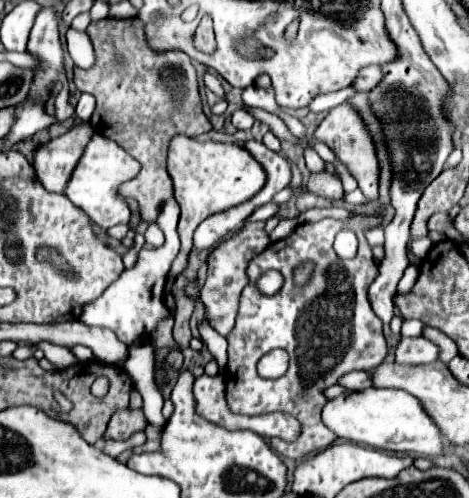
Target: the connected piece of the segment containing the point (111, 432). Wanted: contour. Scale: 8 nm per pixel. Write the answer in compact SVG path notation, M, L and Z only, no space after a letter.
M120 410L116 412L110 422L108 422L108 430L104 434L104 438L110 440L126 440L130 438L136 430L144 430L146 426L146 418L142 414L142 410Z

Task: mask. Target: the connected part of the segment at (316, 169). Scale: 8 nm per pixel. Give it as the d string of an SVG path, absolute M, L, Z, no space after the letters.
M306 146L304 148L303 154L306 166L311 173L319 173L325 170L325 162L321 159L321 157L317 154L314 149Z

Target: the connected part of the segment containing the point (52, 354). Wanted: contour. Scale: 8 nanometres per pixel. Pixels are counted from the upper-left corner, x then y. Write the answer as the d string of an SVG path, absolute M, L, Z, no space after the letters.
M40 342L38 348L44 350L44 356L48 362L52 362L56 368L68 368L72 364L76 364L76 356L64 348L64 346L56 346L56 344L50 344L50 342Z

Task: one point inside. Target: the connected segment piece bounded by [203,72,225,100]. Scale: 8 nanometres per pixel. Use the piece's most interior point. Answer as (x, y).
(211, 81)

